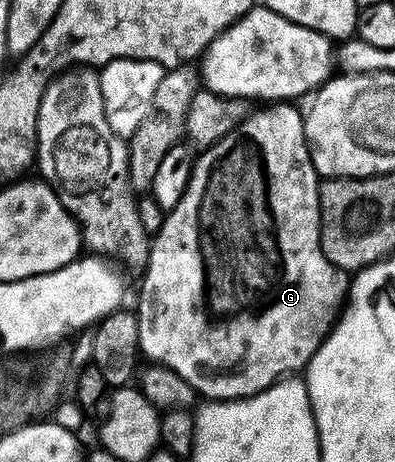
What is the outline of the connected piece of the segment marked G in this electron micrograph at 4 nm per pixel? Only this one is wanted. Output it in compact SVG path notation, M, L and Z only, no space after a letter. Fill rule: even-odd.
M268 104L265 110L254 109L244 118L239 121L231 131L223 138L220 138L213 146L208 149L201 149L198 157L193 161L192 173L188 175L188 187L184 189L182 200L178 200L178 204L173 210L167 211L164 215L164 222L161 228L150 242L150 249L148 251L148 265L143 271L142 279L144 283L140 286L140 312L138 310L138 321L140 323L140 345L139 349L150 357L155 363L168 367L176 373L182 380L189 383L193 391L197 395L205 394L203 397L208 400L231 400L234 398L249 398L258 392L262 392L273 382L291 375L293 372L300 372L307 367L308 362L314 356L314 352L324 341L326 335L331 331L334 323L337 321L338 315L342 310L342 303L345 301L350 285L349 279L346 277L345 271L336 267L336 265L327 258L320 247L320 182L316 178L316 171L318 166L311 162L309 154L308 139L304 134L304 114L301 111L296 111L292 104Z

